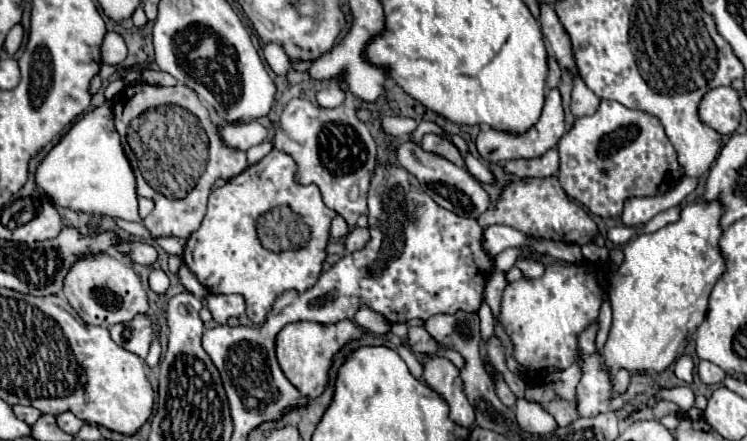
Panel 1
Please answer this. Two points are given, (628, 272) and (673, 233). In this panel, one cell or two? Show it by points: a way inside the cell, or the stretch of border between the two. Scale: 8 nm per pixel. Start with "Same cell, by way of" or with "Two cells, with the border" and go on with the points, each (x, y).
Same cell, by way of (626, 271), (640, 260)

